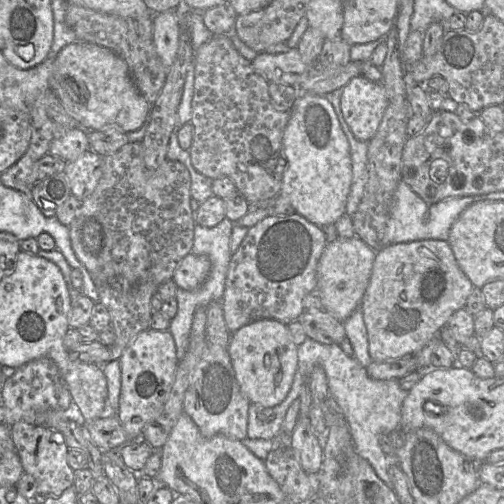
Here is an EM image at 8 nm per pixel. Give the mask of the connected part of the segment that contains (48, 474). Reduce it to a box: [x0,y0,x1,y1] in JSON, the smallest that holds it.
[11,421,75,499]

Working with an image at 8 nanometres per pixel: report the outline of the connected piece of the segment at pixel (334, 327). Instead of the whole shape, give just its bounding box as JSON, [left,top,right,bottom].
[301,310,346,344]

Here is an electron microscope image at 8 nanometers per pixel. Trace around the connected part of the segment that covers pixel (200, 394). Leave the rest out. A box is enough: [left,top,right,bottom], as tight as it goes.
[184,348,250,441]

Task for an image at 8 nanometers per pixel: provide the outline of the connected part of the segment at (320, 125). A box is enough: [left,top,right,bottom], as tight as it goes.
[279,93,353,226]

